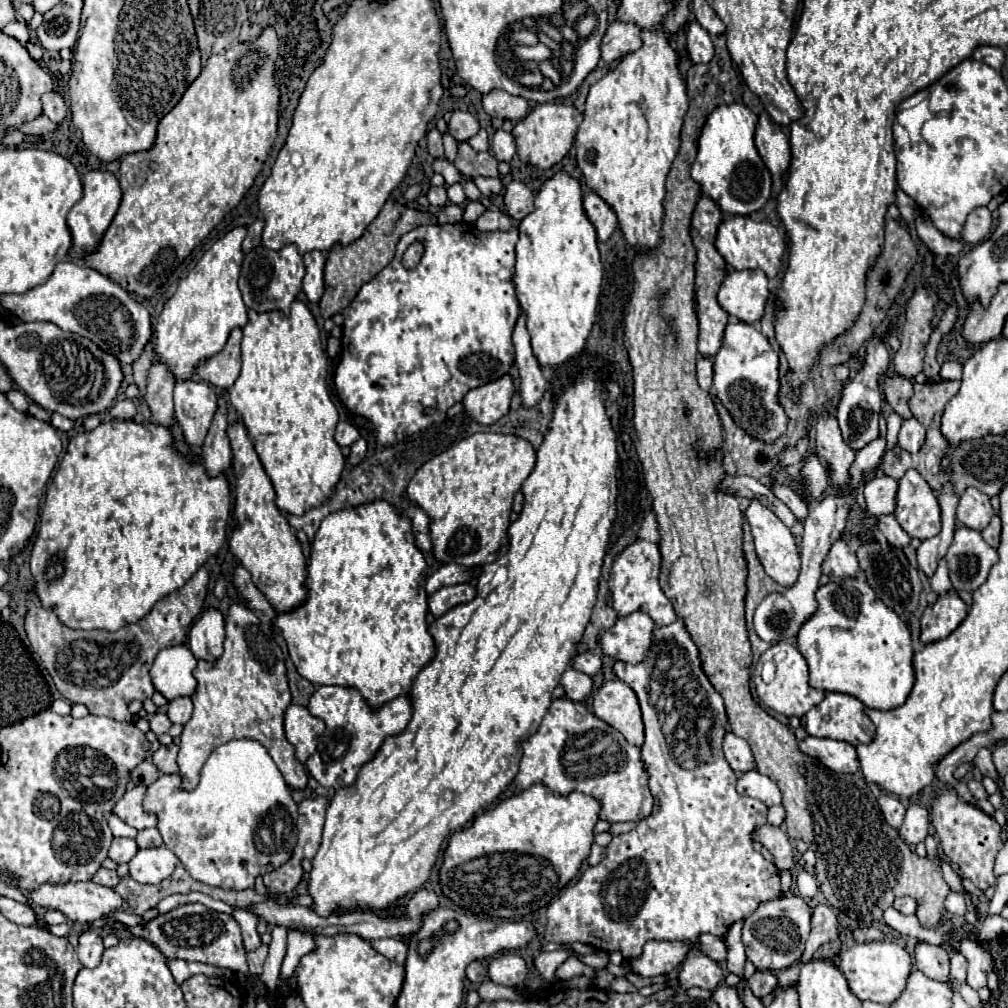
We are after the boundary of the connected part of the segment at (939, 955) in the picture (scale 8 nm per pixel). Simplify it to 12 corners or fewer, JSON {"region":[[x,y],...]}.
{"region":[[918,943],[918,971],[954,989],[944,947]]}

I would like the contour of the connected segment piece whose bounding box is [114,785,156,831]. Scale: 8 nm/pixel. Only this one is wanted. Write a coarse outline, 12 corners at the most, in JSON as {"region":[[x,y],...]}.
{"region":[[136,785],[114,805],[114,813],[134,829],[156,827],[142,811],[146,787]]}

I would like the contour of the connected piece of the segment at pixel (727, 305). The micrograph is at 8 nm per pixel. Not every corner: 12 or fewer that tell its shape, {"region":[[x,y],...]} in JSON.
{"region":[[760,269],[728,273],[720,307],[744,323],[764,317]]}

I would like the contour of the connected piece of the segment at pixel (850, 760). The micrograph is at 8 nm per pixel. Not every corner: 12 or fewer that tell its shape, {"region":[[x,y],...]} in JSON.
{"region":[[804,737],[800,751],[836,773],[856,773],[856,749],[846,741]]}

